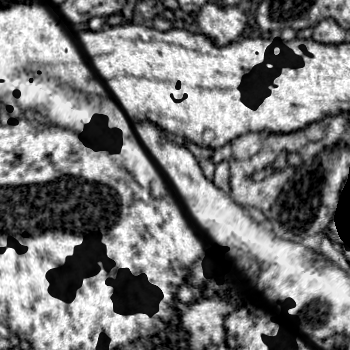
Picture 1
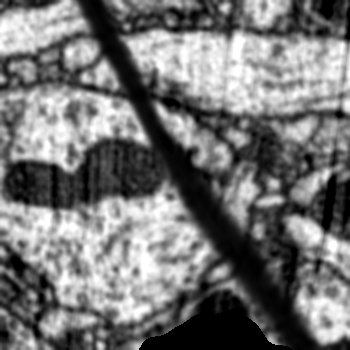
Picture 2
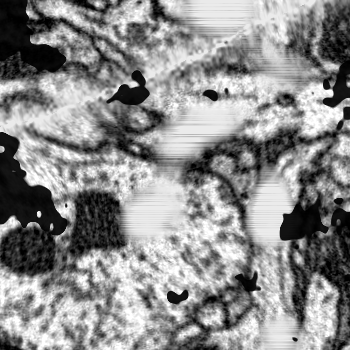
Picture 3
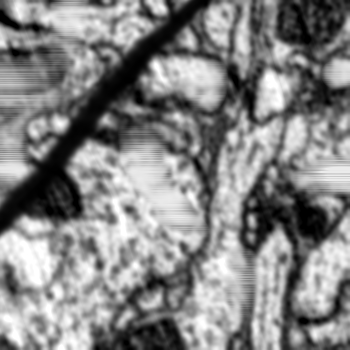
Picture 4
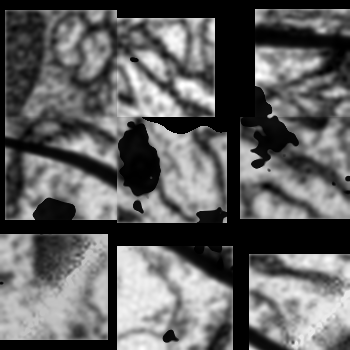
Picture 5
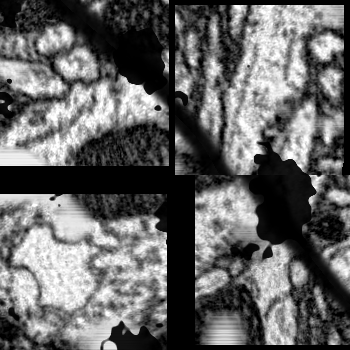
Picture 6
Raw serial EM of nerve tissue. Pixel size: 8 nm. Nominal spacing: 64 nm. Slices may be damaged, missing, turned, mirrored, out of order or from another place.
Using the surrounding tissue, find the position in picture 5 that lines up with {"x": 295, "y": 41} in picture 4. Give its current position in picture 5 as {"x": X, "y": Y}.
{"x": 331, "y": 117}

